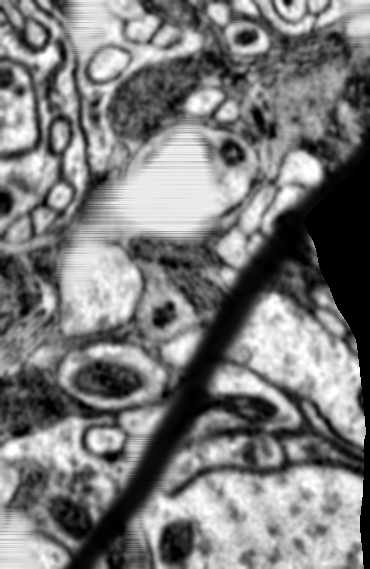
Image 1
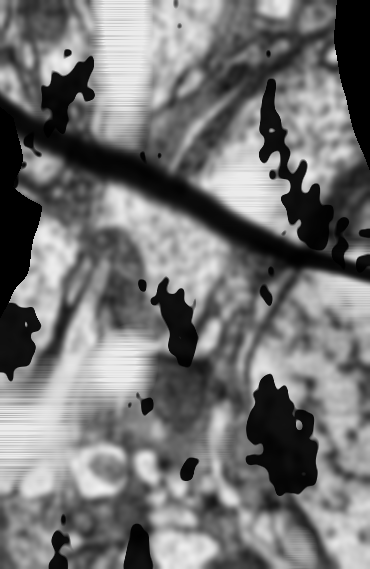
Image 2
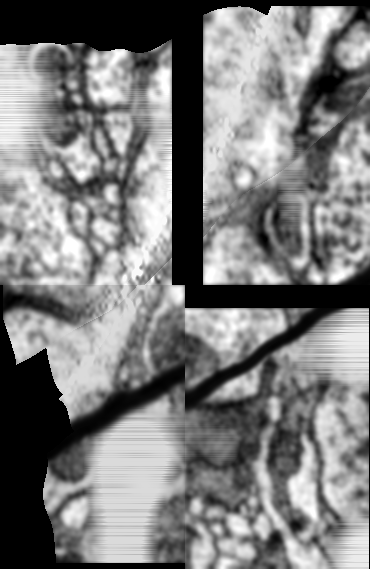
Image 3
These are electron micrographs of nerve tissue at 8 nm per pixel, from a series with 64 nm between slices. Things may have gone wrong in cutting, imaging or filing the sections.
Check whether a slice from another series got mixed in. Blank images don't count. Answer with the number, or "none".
1

